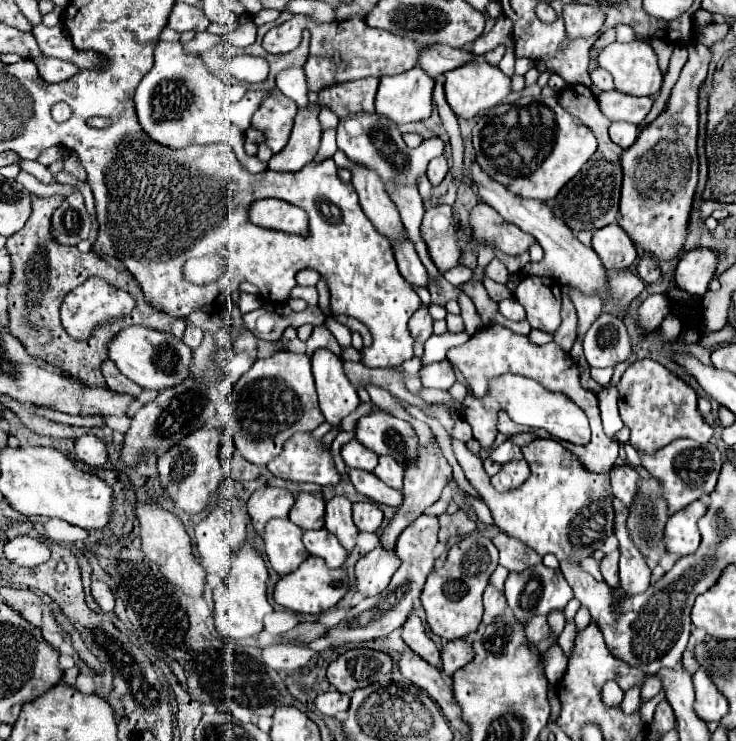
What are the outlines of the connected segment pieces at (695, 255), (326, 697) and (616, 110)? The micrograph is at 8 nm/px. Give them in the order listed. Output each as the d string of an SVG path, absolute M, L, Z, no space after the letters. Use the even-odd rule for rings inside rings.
M693 249L679 259L675 269L677 287L691 295L705 295L707 285L717 269L717 255L711 249Z
M327 691L327 693L323 693L315 699L315 709L321 715L335 717L335 715L347 711L349 699L351 699L351 695L343 695L343 693L337 693L337 691Z
M607 91L597 97L601 111L611 121L629 121L639 125L653 107L651 97L633 97L619 91Z

